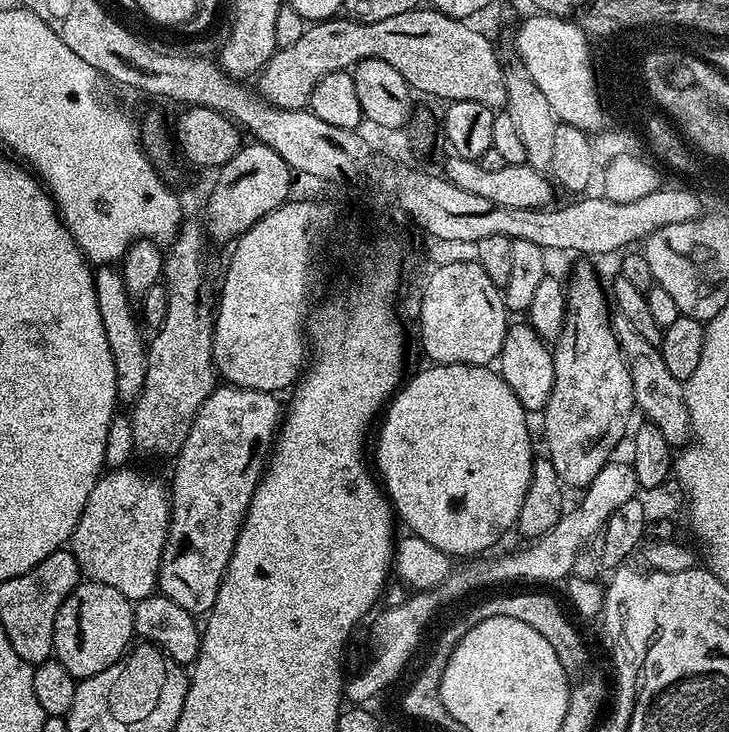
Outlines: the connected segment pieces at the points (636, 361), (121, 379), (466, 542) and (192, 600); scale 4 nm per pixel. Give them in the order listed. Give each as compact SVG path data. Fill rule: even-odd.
M625 323L616 328L616 341L620 343L620 353L630 370L630 382L634 382L636 407L641 413L644 411L643 419L662 430L669 446L687 445L692 435L692 427L684 402L684 385L674 378L674 374L670 374L670 370L666 370L666 362L662 362L659 347L646 342L646 338L638 334L638 330Z
M99 265L94 271L95 297L98 298L98 310L105 327L110 352L114 357L115 386L117 403L126 408L135 404L145 386L145 372L148 369L147 345L140 332L139 319L132 310L132 298L129 296L121 273L111 265Z
M432 364L427 367L422 369L417 376L410 377L411 375L409 375L401 383L396 395L388 401L383 409L382 419L379 421L379 424L381 423L380 437L376 440L374 468L388 499L392 502L399 523L401 520L408 527L405 529L411 535L430 542L430 546L447 552L453 558L459 558L459 556L472 558L477 554L487 553L484 552L487 548L494 547L508 531L511 533L518 514L522 510L522 498L526 498L526 490L530 486L532 461L534 459L532 436L528 433L530 416L524 411L522 402L518 402L518 398L514 398L514 390L510 390L510 386L506 386L506 382L500 377L499 371L493 370L491 367L483 364Z
M216 387L210 398L202 402L194 426L190 426L190 434L186 434L186 442L179 456L175 457L172 484L170 480L172 512L168 516L168 537L162 550L158 592L170 598L170 602L178 602L178 606L187 612L207 614L214 606L214 598L218 598L220 583L234 554L246 510L254 498L254 490L260 485L260 477L266 471L266 461L280 430L282 404L276 400L279 399L273 393L262 390Z

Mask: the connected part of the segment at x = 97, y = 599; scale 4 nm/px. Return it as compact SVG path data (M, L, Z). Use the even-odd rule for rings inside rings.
M89 579L77 584L66 602L62 602L58 618L54 618L54 659L66 666L66 670L70 670L77 681L102 674L102 670L114 666L114 662L118 662L133 643L136 631L133 607L133 601L118 594L114 586Z

